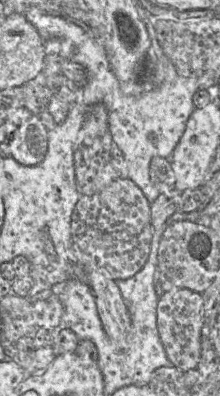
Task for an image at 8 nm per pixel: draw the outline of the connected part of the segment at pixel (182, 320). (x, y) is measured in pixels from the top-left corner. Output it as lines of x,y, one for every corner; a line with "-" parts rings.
187,288
171,289
162,293
157,304
157,327
166,355
180,370
197,367
201,357
203,318
202,294

